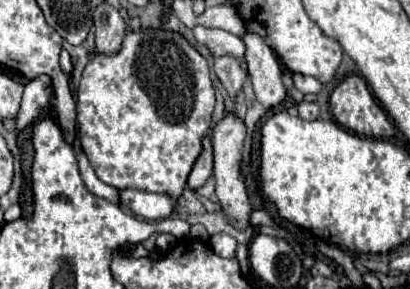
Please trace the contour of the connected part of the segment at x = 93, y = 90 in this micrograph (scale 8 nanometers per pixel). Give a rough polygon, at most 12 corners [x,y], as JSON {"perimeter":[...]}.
{"perimeter":[[141,28],[97,54],[79,142],[115,188],[181,198],[211,128],[207,60]]}

